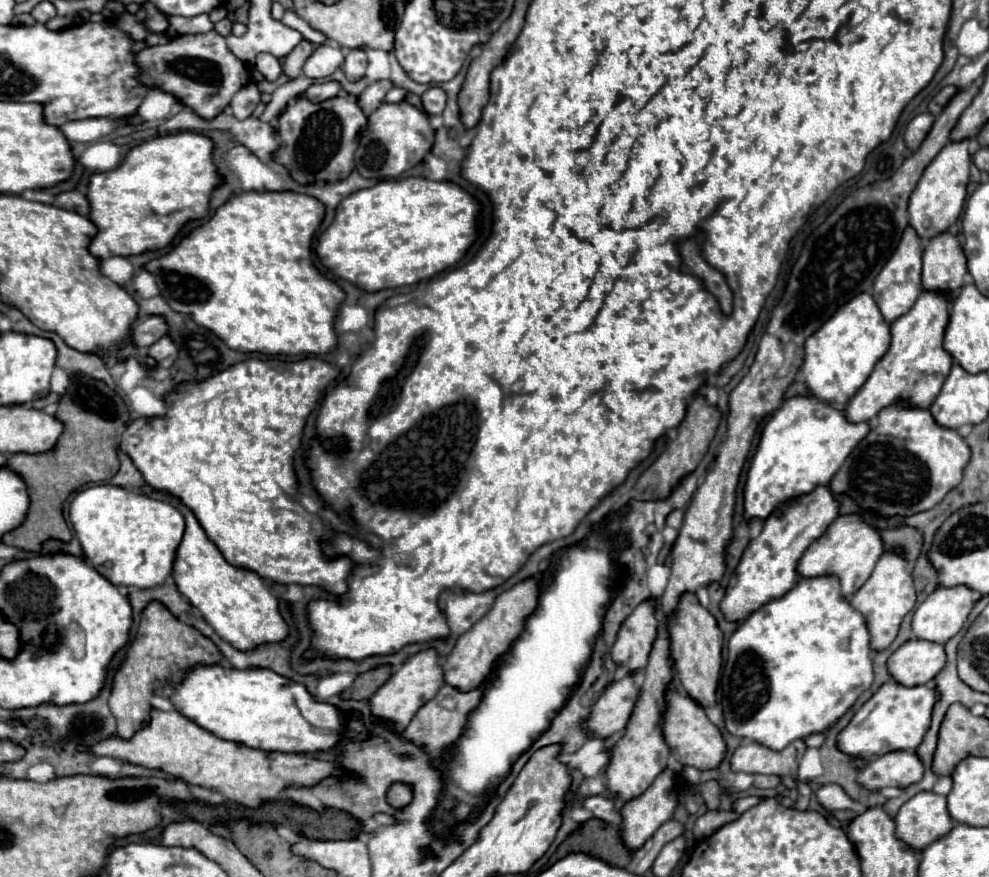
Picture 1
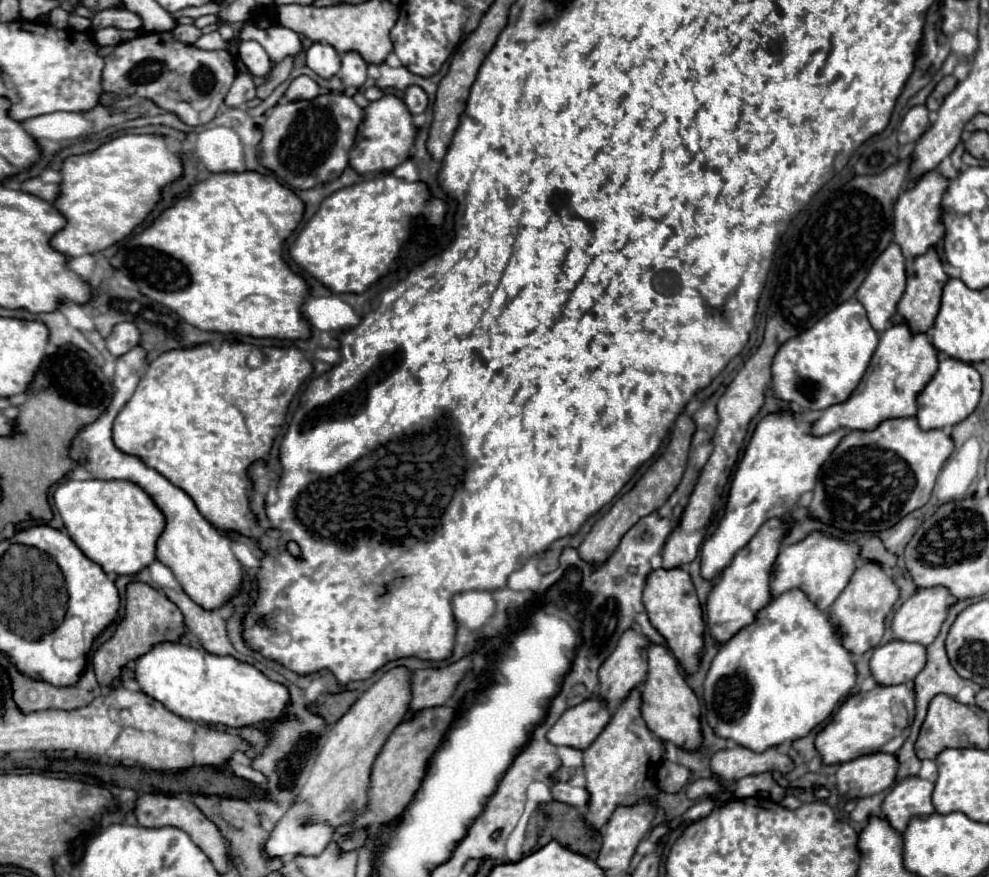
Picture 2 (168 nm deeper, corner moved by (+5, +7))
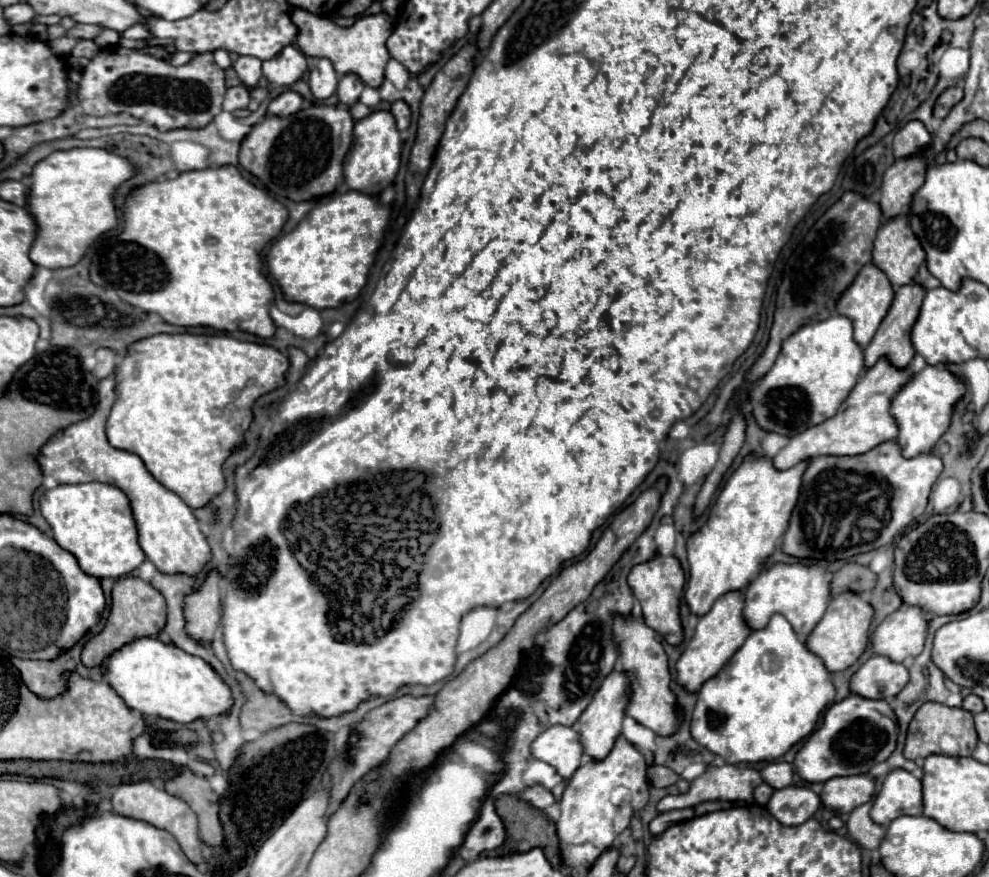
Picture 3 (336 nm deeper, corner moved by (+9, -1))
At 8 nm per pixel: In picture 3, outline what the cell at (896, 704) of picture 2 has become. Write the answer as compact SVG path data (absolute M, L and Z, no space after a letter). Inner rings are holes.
M849 695L847 699L833 703L823 725L805 741L801 751L795 755L795 767L799 775L809 783L827 781L841 775L867 773L875 763L887 761L897 745L897 719L893 709L883 699L865 699Z

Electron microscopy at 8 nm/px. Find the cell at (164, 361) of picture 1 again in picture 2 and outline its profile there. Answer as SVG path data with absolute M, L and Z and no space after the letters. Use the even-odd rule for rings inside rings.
M133 347L129 353L117 357L115 377L113 377L113 399L105 413L91 425L83 427L71 441L69 457L85 467L95 479L125 479L139 485L161 509L165 517L165 529L157 539L157 559L167 565L183 591L199 603L203 609L217 609L229 597L233 597L241 587L241 563L231 551L229 539L215 529L195 507L193 499L173 483L169 483L161 473L147 467L139 457L119 451L111 441L111 425L121 407L131 399L139 383L139 371L145 369L143 347Z

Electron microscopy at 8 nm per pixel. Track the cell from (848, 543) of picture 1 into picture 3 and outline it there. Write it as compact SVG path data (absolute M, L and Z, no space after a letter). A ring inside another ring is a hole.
M775 563L763 569L745 587L745 619L751 629L763 629L773 613L781 613L793 625L797 635L805 639L817 621L821 621L827 605L831 601L831 577L821 565L803 563Z

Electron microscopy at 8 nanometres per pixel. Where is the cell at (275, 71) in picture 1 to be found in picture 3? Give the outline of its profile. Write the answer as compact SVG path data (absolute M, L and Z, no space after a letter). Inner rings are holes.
M243 55L233 63L233 69L237 71L237 77L241 79L241 83L247 87L255 87L261 79L261 61L257 57Z

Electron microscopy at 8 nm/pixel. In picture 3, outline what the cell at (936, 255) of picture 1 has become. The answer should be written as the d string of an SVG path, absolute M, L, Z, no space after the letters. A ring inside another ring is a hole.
M909 283L909 285L897 287L889 313L885 315L883 323L879 325L869 347L865 347L865 351L863 351L865 353L865 367L873 367L879 357L887 357L895 367L907 367L911 363L911 359L915 355L915 349L911 343L911 329L917 321L917 313L921 311L921 301L923 301L925 293L927 293L925 287L921 287L919 283Z

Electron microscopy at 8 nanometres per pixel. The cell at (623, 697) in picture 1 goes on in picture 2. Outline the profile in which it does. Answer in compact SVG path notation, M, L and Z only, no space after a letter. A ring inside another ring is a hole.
M583 701L573 709L567 709L553 729L547 733L547 741L555 747L573 747L573 749L587 749L597 735L605 729L611 719L611 711L599 701Z

